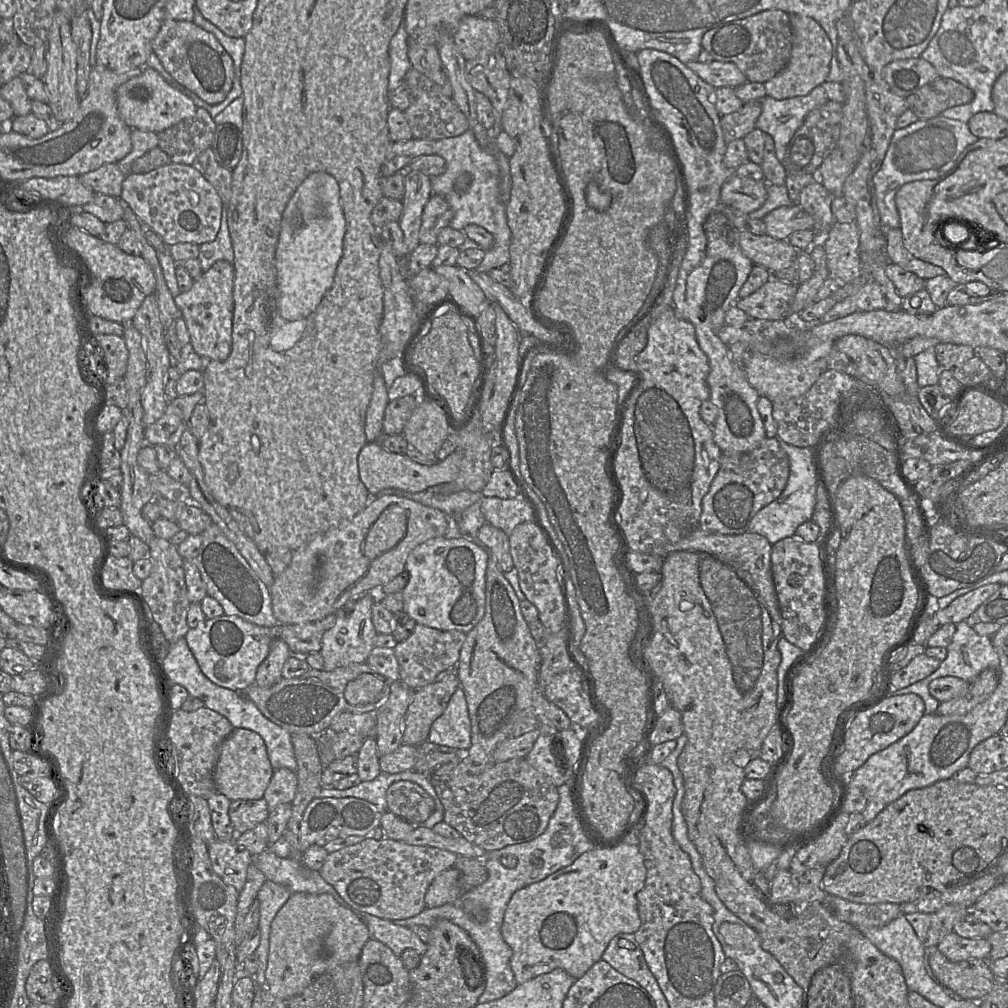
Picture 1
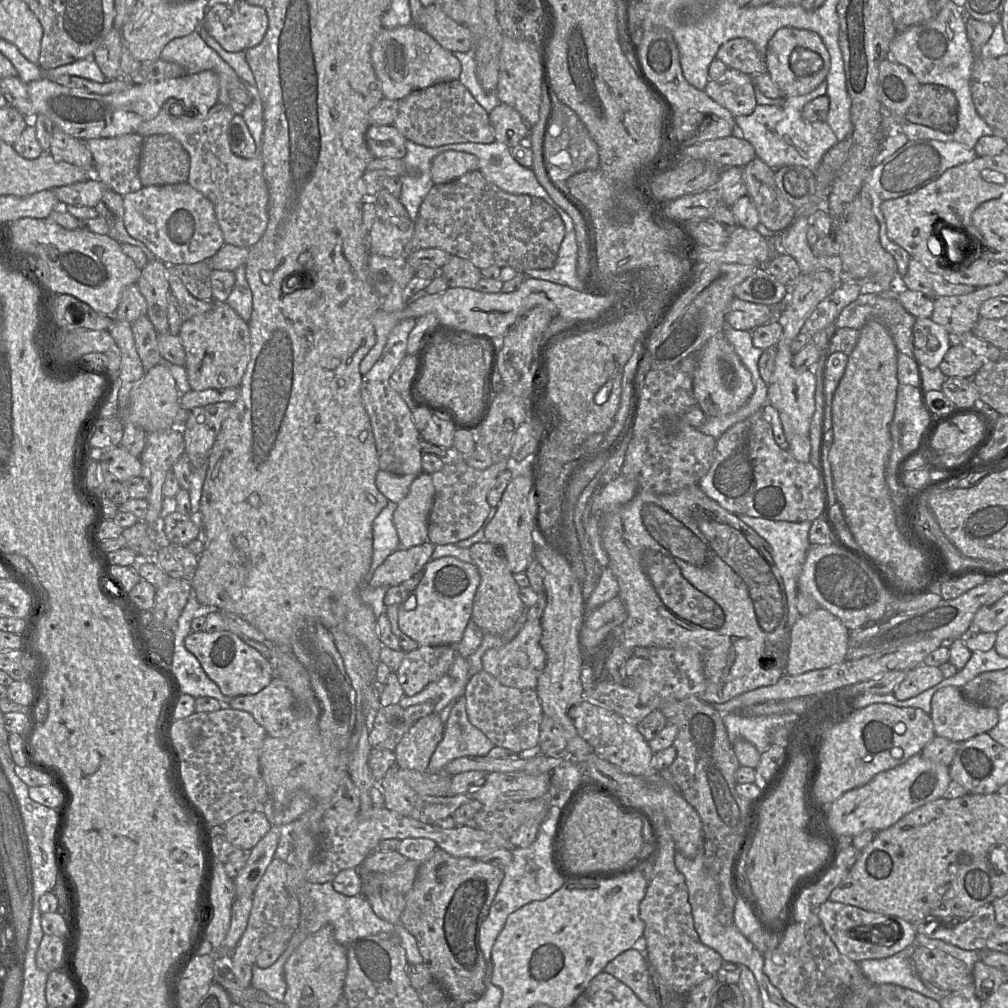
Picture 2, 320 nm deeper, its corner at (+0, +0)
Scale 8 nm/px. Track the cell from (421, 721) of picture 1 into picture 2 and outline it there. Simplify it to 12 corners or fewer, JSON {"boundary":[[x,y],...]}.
{"boundary":[[439,714],[412,724],[393,750],[401,769],[426,771],[443,733]]}

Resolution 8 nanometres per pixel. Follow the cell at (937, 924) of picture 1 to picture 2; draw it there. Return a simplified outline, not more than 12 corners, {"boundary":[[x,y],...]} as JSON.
{"boundary":[[992,904],[963,922],[922,922],[917,933],[964,950],[987,949]]}

